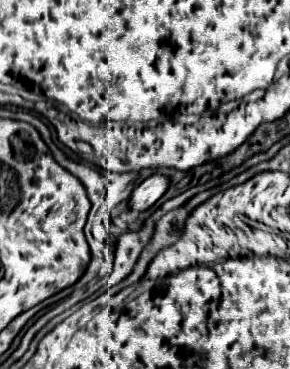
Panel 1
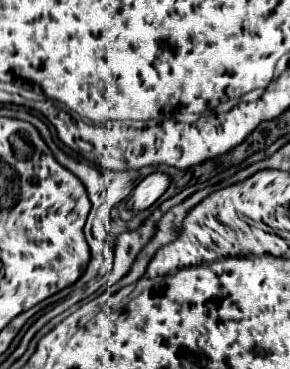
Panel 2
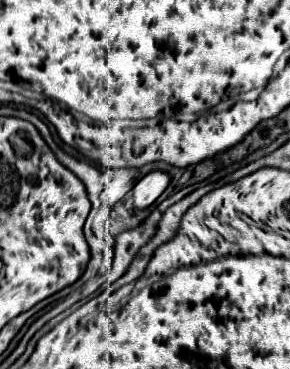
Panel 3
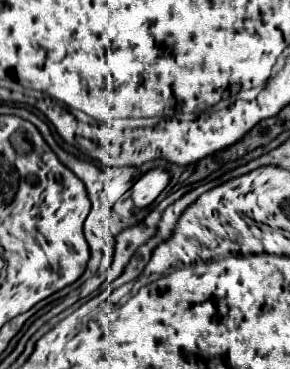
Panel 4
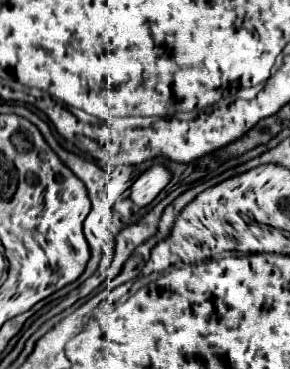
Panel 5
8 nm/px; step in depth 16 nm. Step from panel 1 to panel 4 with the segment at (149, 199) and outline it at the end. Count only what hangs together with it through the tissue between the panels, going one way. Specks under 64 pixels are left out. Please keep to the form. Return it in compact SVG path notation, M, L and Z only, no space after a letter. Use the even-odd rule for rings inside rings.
M156 166L152 170L148 170L146 174L142 174L134 186L132 186L132 202L138 206L138 208L146 208L148 204L152 204L158 194L168 186L170 182L170 174L168 170Z

